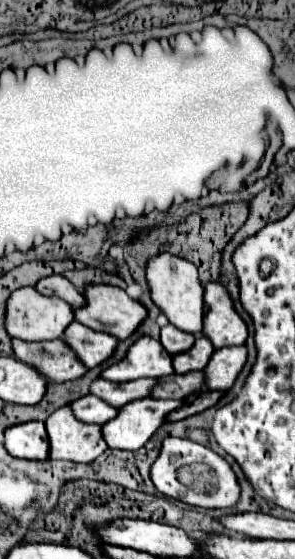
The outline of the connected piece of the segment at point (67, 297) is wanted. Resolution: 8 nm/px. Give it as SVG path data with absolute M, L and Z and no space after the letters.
M51 275L51 277L45 277L45 279L39 279L35 289L41 293L41 295L47 295L47 297L59 297L63 301L67 301L71 307L81 307L83 305L83 295L61 275Z

